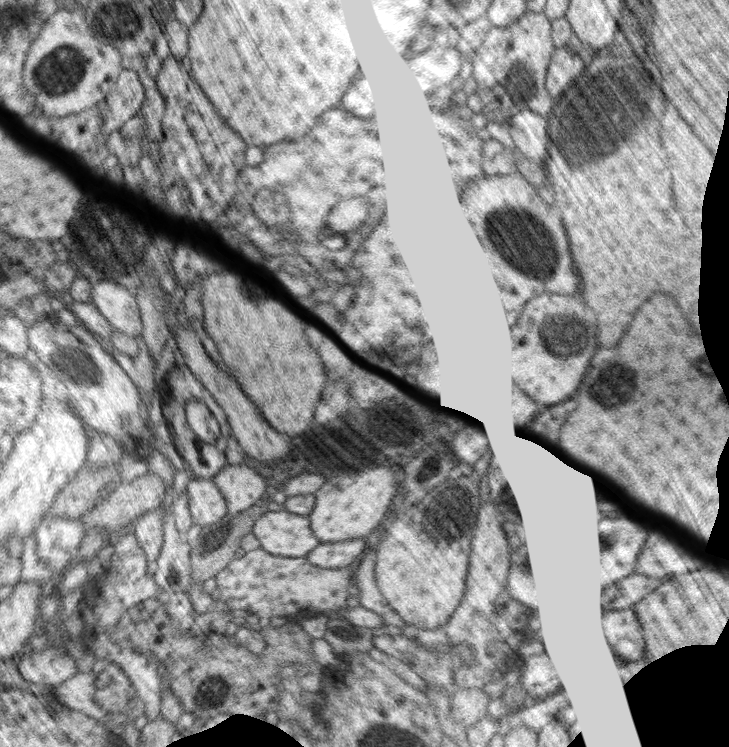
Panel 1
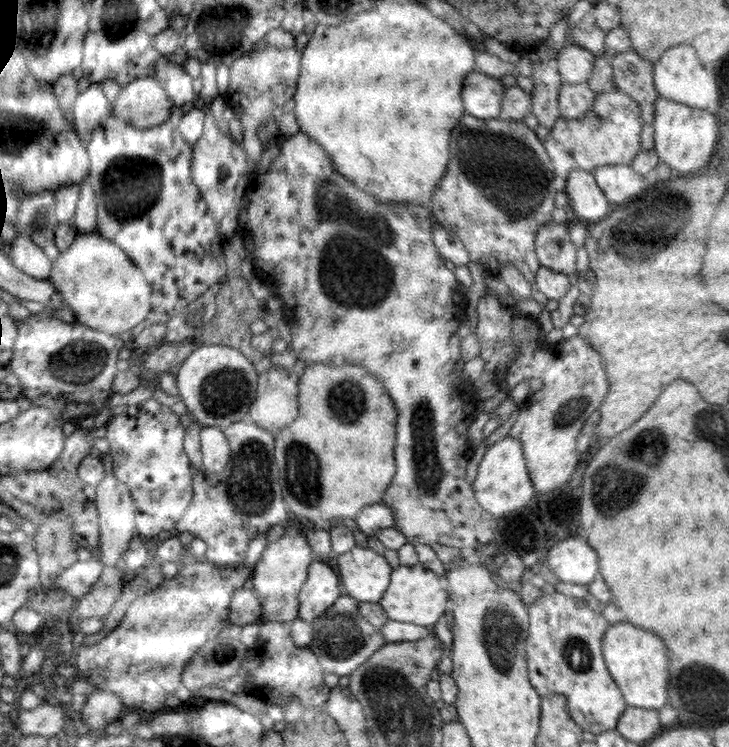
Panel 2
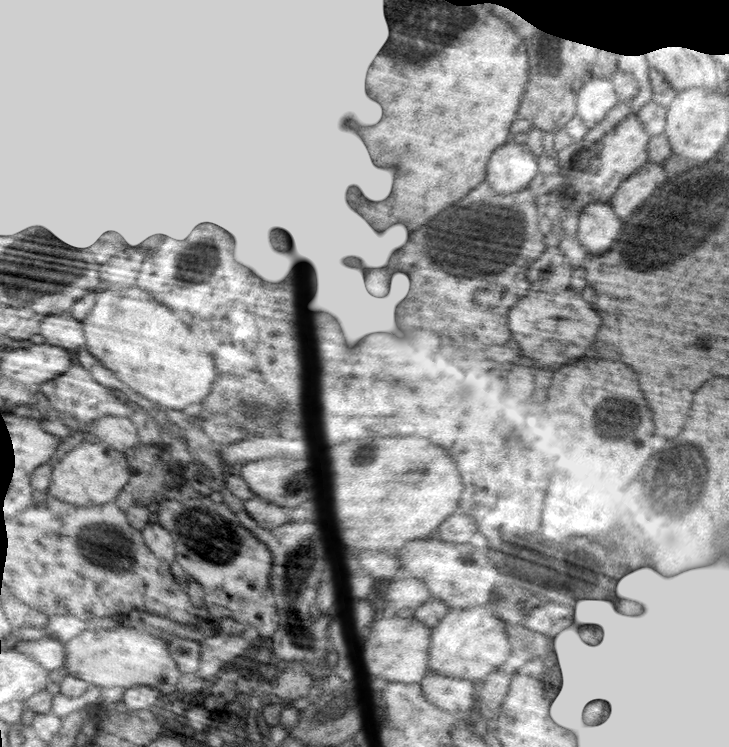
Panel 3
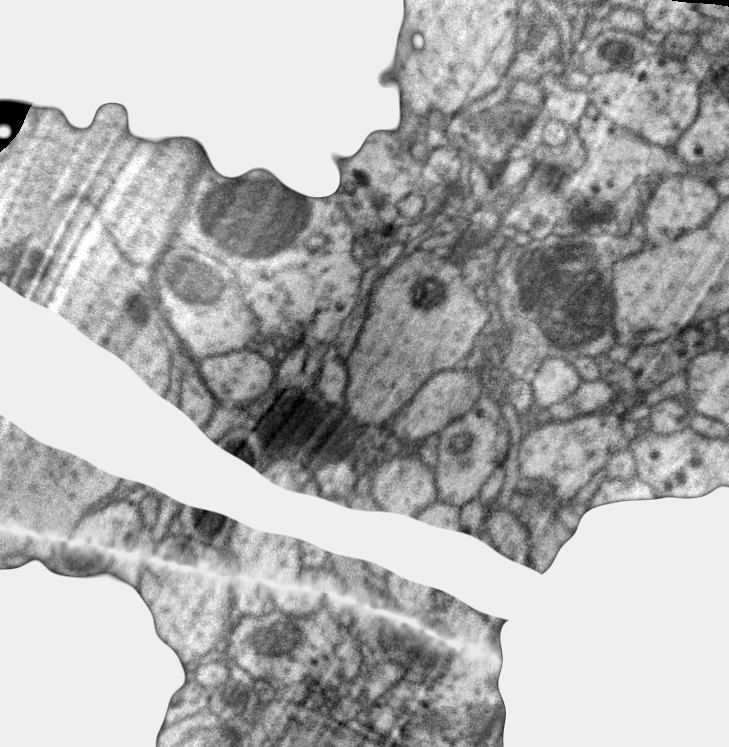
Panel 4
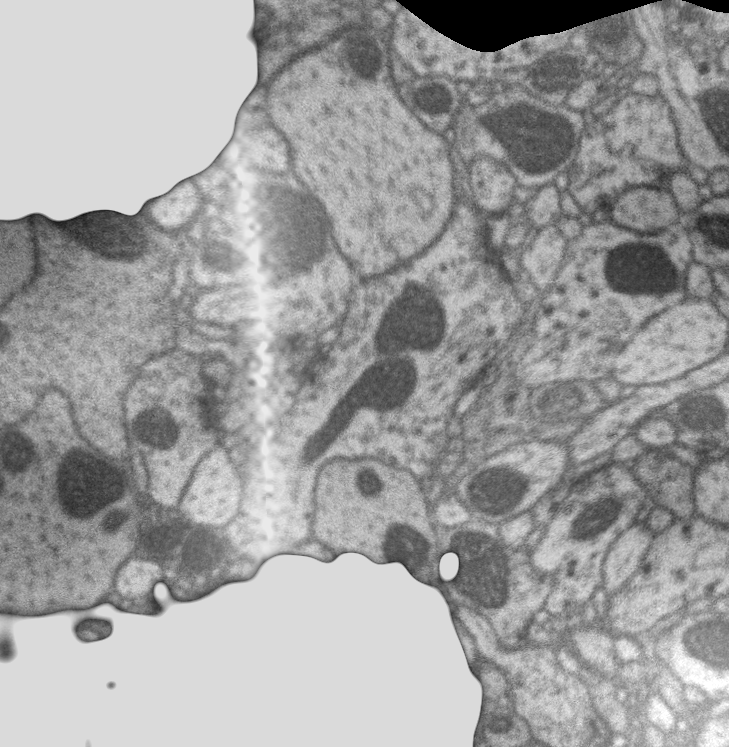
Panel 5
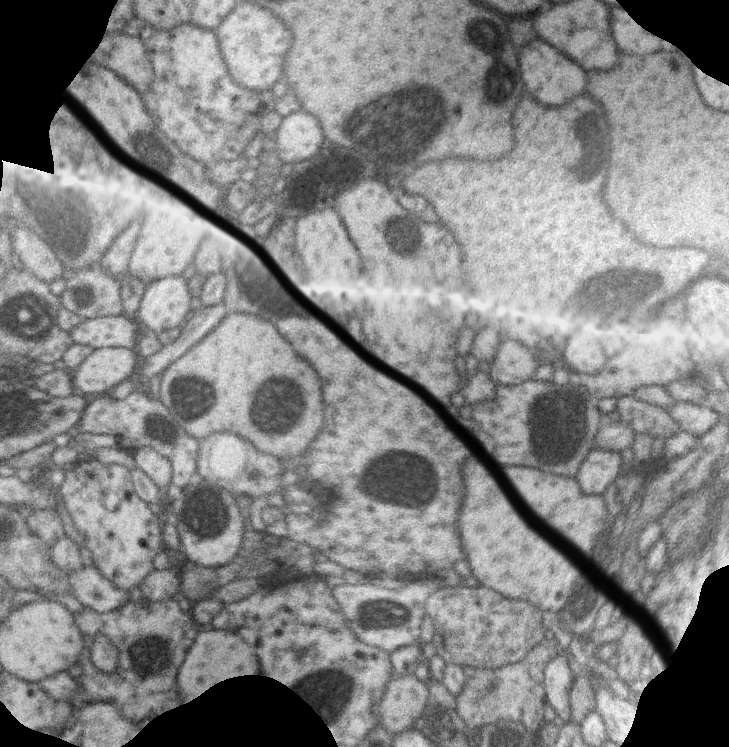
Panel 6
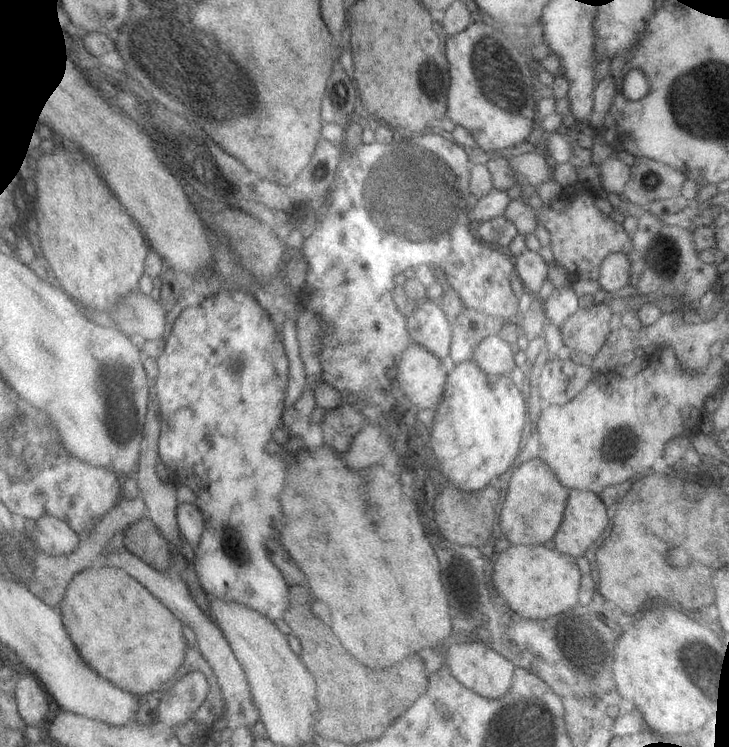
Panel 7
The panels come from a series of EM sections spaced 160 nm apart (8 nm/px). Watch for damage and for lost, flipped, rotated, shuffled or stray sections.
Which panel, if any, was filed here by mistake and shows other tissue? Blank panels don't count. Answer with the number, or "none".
7

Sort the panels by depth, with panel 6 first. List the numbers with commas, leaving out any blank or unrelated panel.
6, 2, 5, 3, 1, 4

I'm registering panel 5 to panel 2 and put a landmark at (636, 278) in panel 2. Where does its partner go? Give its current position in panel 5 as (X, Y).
(123, 280)

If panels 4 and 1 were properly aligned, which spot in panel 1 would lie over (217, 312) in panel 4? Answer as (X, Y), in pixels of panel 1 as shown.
(547, 348)

